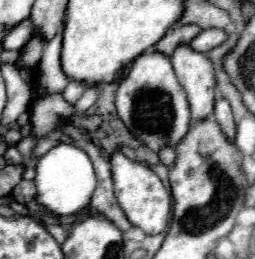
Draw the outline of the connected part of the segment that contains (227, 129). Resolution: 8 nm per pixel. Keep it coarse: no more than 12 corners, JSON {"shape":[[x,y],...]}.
{"shape":[[226,98],[214,104],[214,118],[224,126],[224,134],[234,138],[232,108]]}

